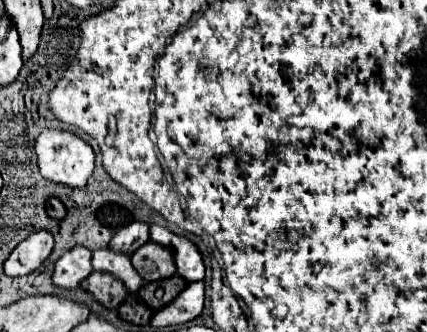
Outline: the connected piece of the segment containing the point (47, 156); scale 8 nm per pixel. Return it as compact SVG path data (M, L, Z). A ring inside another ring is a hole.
M43 130L39 138L35 140L35 152L37 152L37 162L41 176L51 182L59 182L71 188L83 188L93 174L95 166L95 154L89 144L85 144L79 136L73 132L63 132L63 130Z

